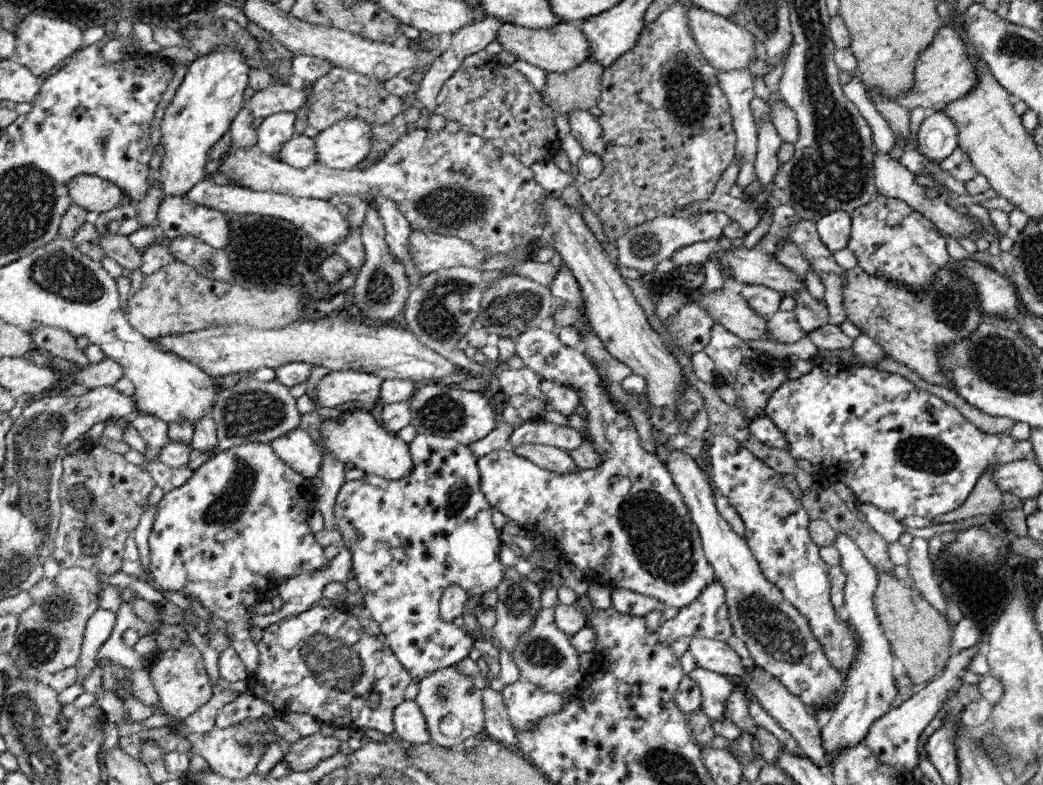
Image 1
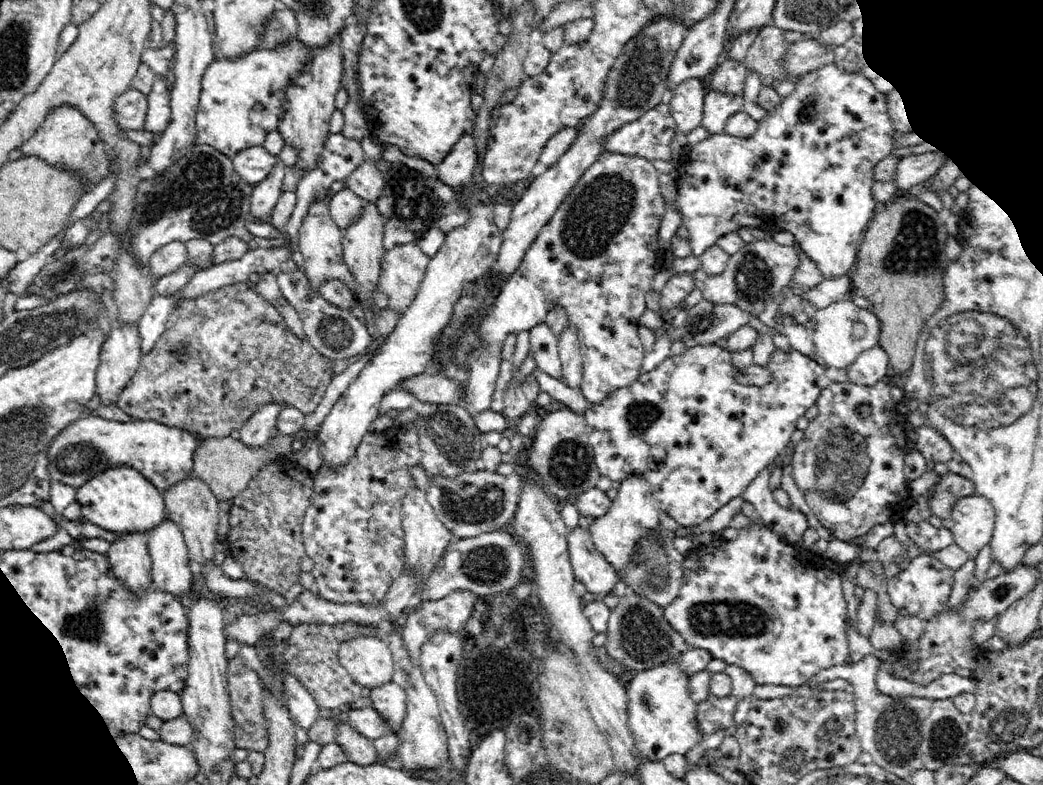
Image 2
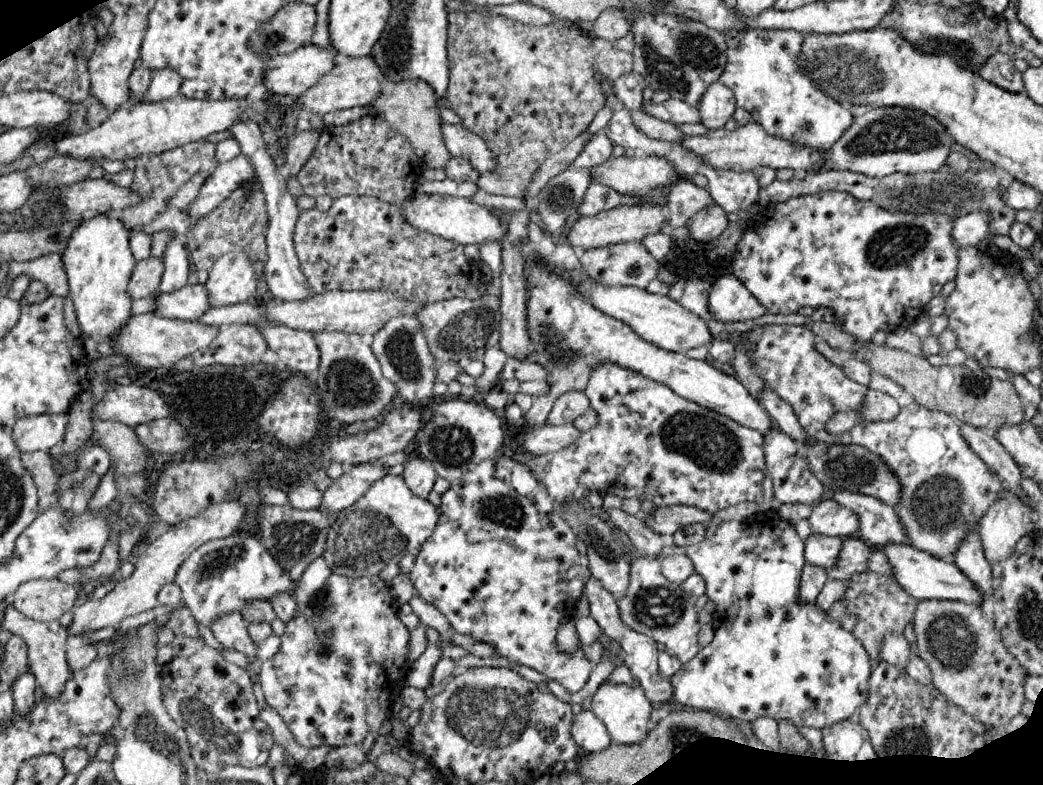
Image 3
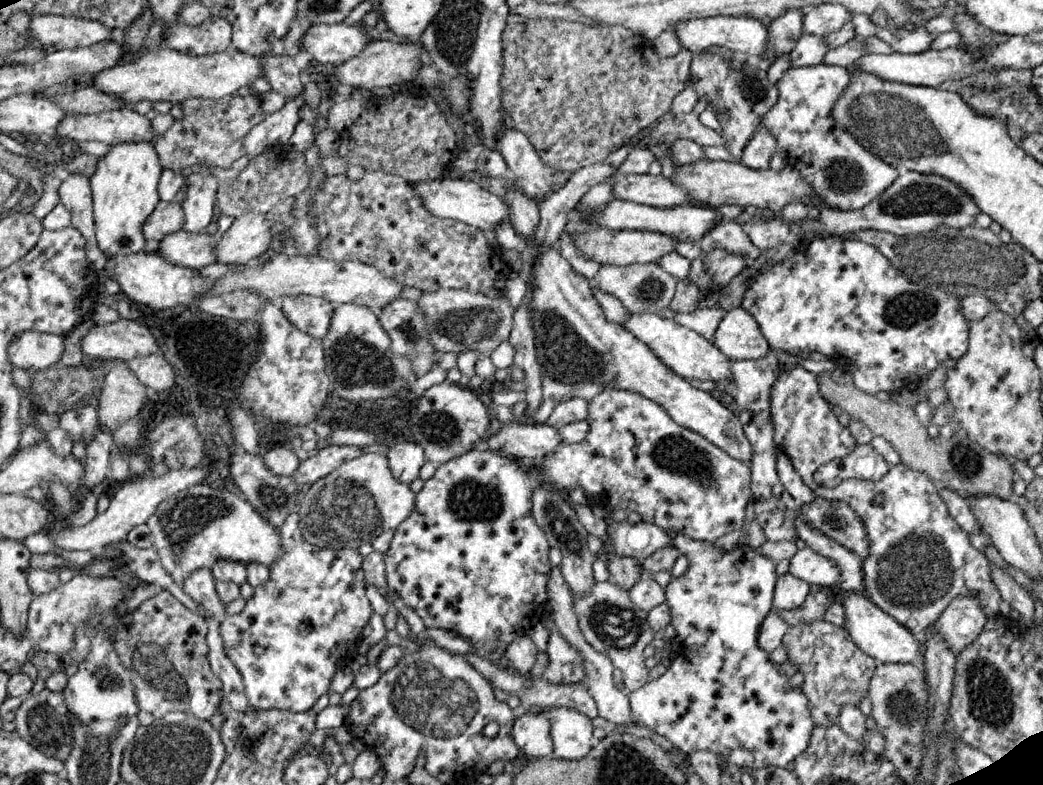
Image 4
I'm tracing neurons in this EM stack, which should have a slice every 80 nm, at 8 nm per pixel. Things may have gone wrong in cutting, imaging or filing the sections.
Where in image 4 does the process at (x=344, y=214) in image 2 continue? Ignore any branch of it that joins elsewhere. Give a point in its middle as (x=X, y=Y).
(x=726, y=235)

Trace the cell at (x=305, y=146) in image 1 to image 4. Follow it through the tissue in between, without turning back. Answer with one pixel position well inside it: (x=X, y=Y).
(x=197, y=251)

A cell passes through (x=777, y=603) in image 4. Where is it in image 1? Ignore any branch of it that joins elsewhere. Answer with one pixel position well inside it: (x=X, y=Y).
(x=715, y=688)

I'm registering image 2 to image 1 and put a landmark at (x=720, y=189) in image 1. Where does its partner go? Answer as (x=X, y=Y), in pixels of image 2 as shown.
(x=257, y=289)

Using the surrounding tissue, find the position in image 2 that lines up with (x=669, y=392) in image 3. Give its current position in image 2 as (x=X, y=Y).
(x=539, y=246)

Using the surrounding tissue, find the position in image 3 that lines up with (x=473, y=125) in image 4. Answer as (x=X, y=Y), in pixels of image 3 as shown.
(x=430, y=136)

